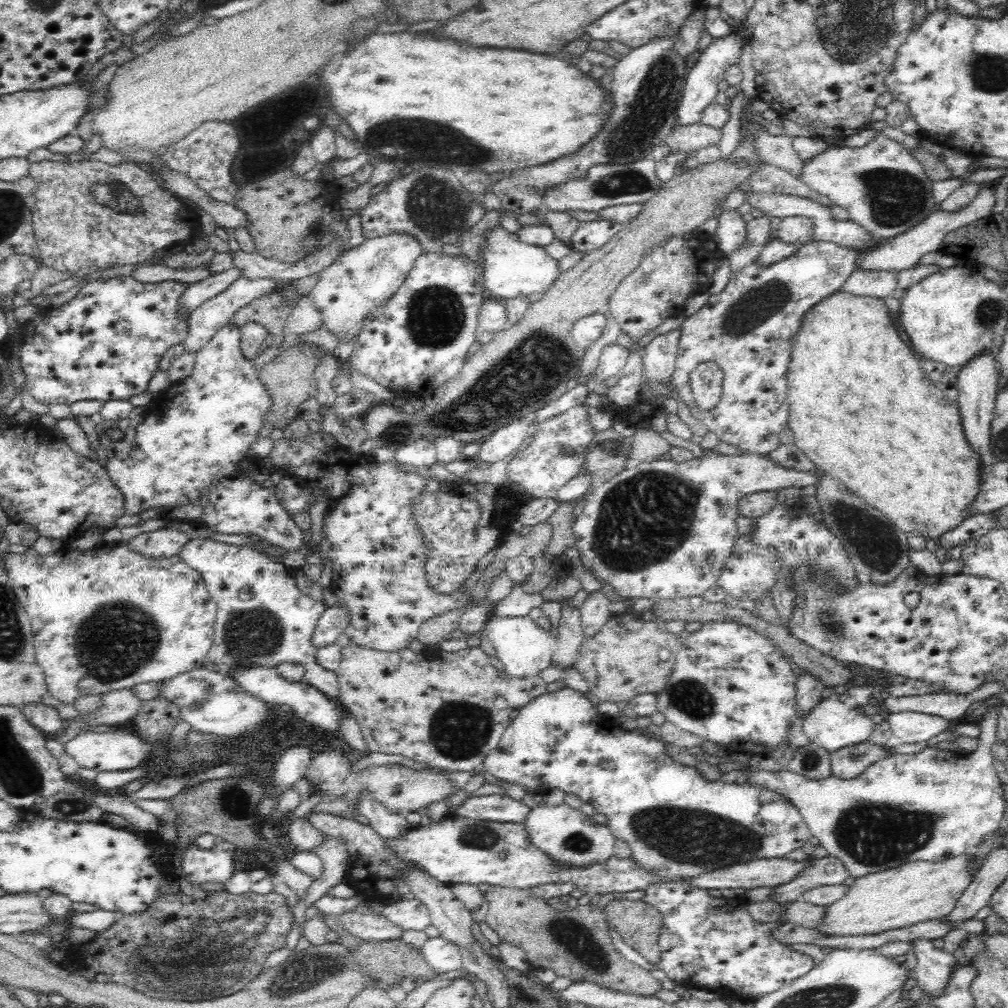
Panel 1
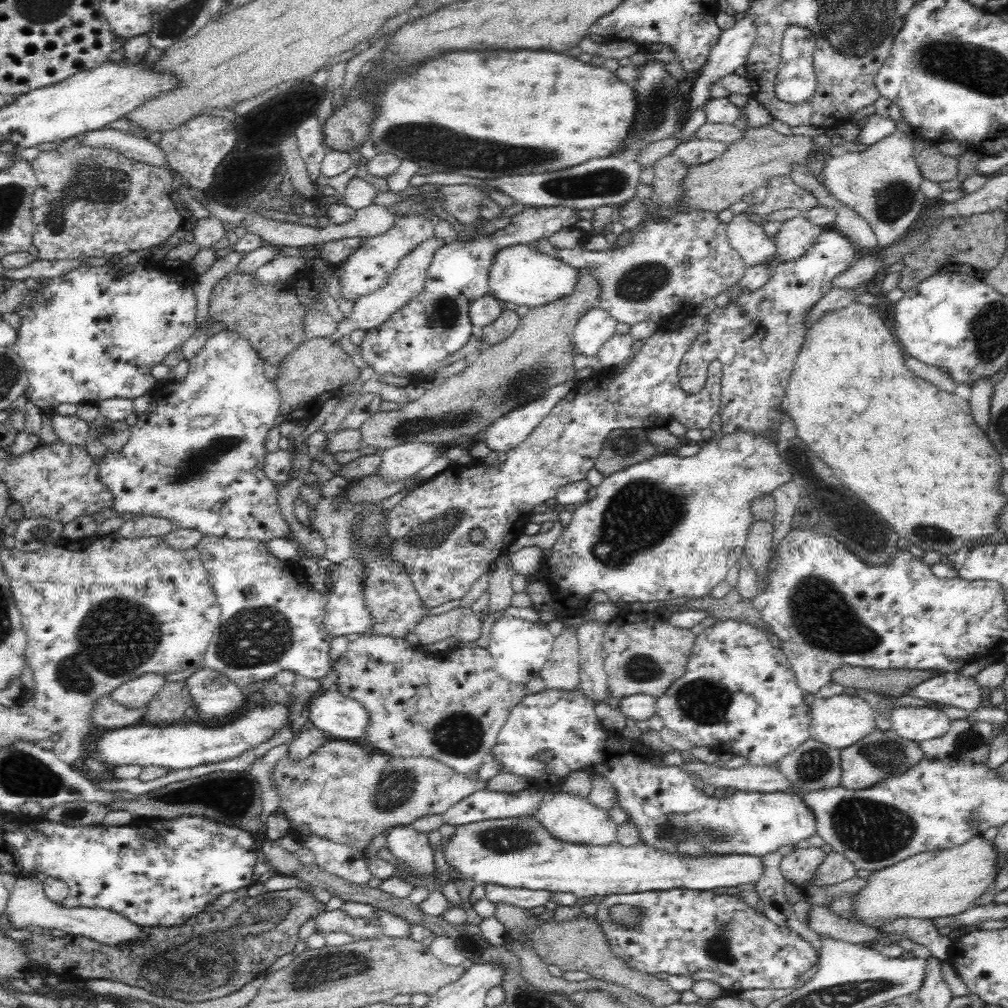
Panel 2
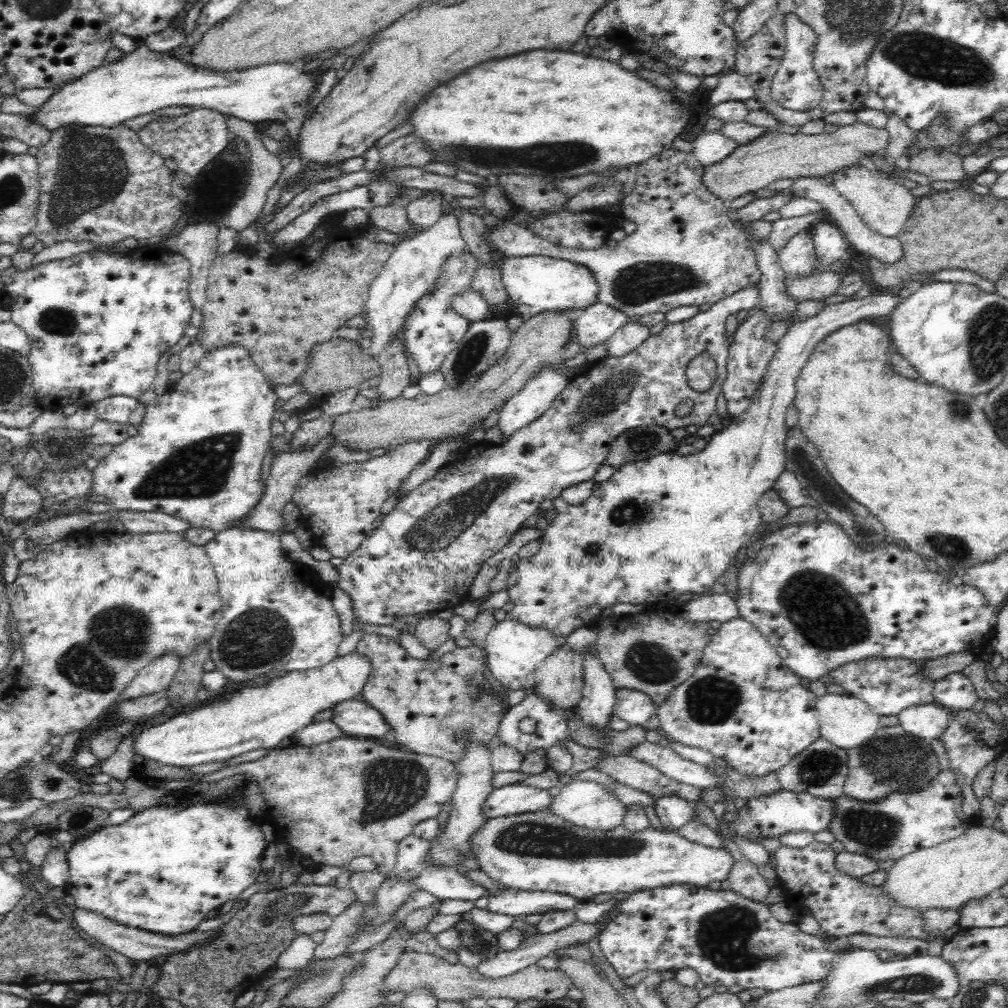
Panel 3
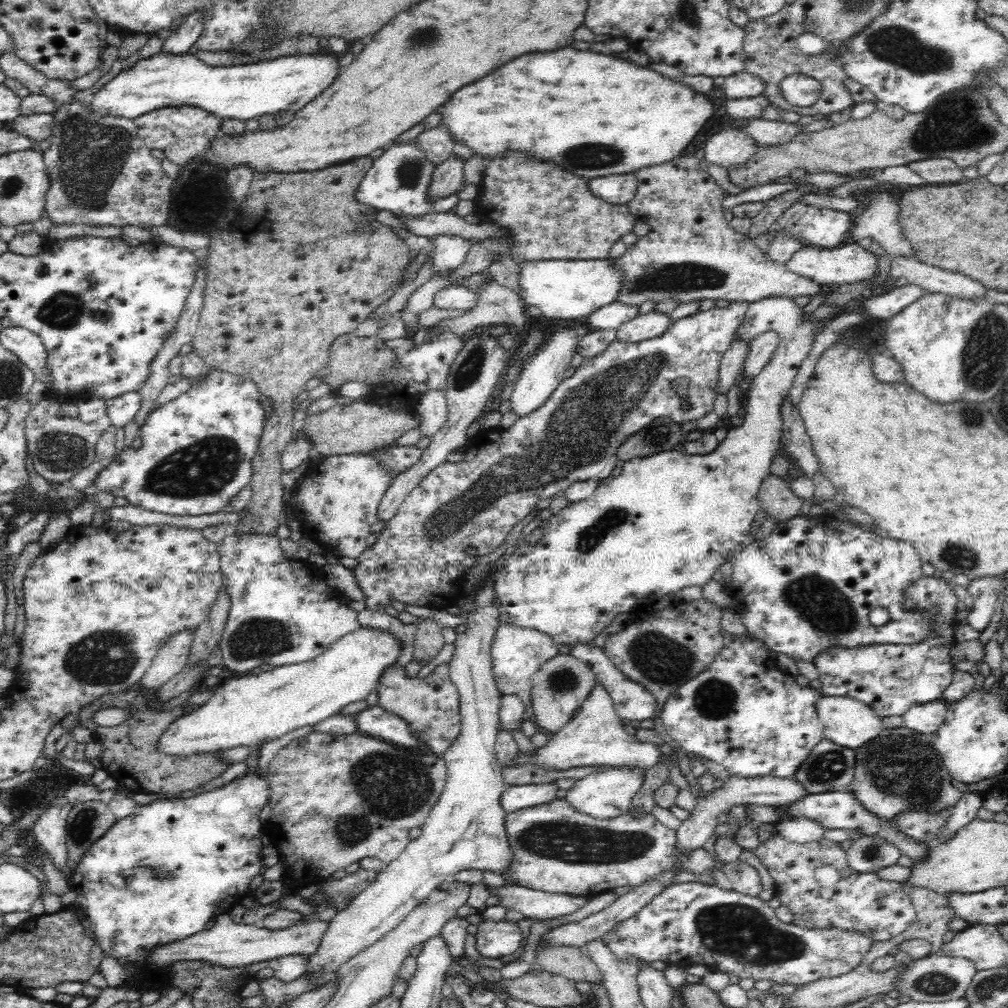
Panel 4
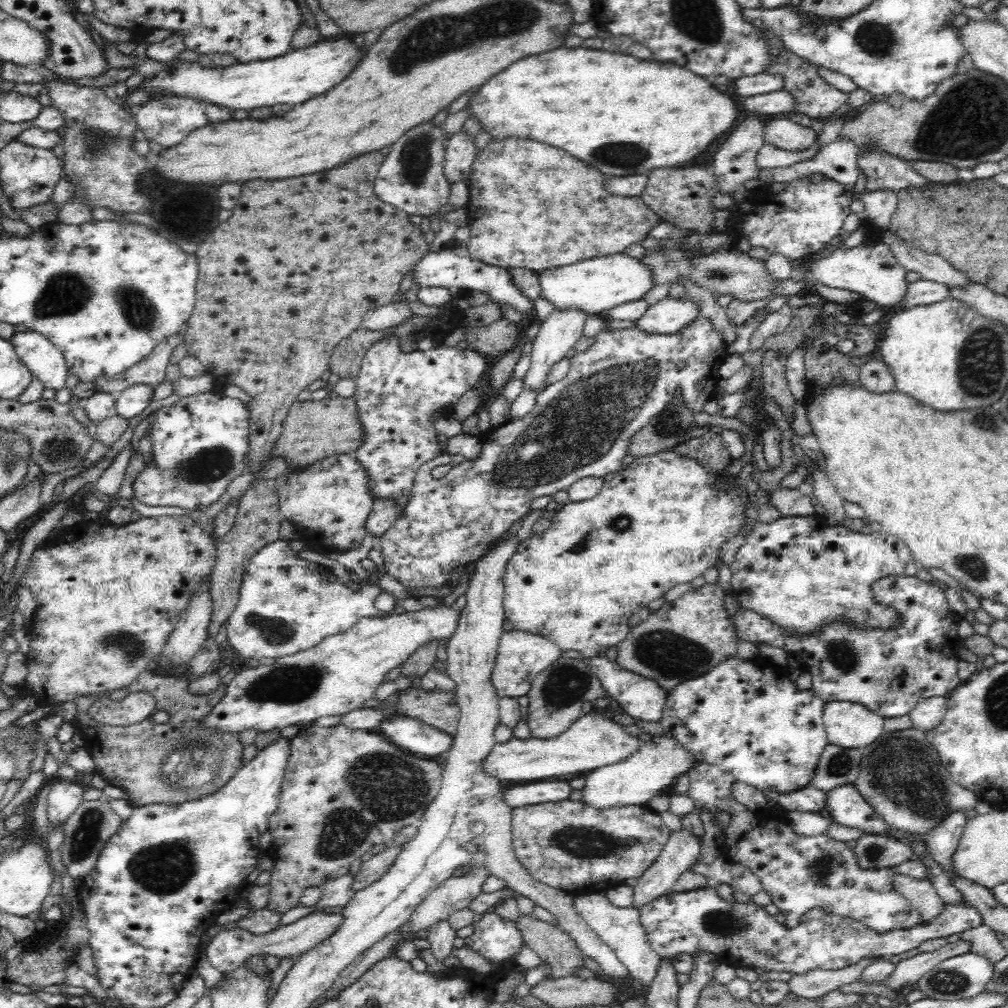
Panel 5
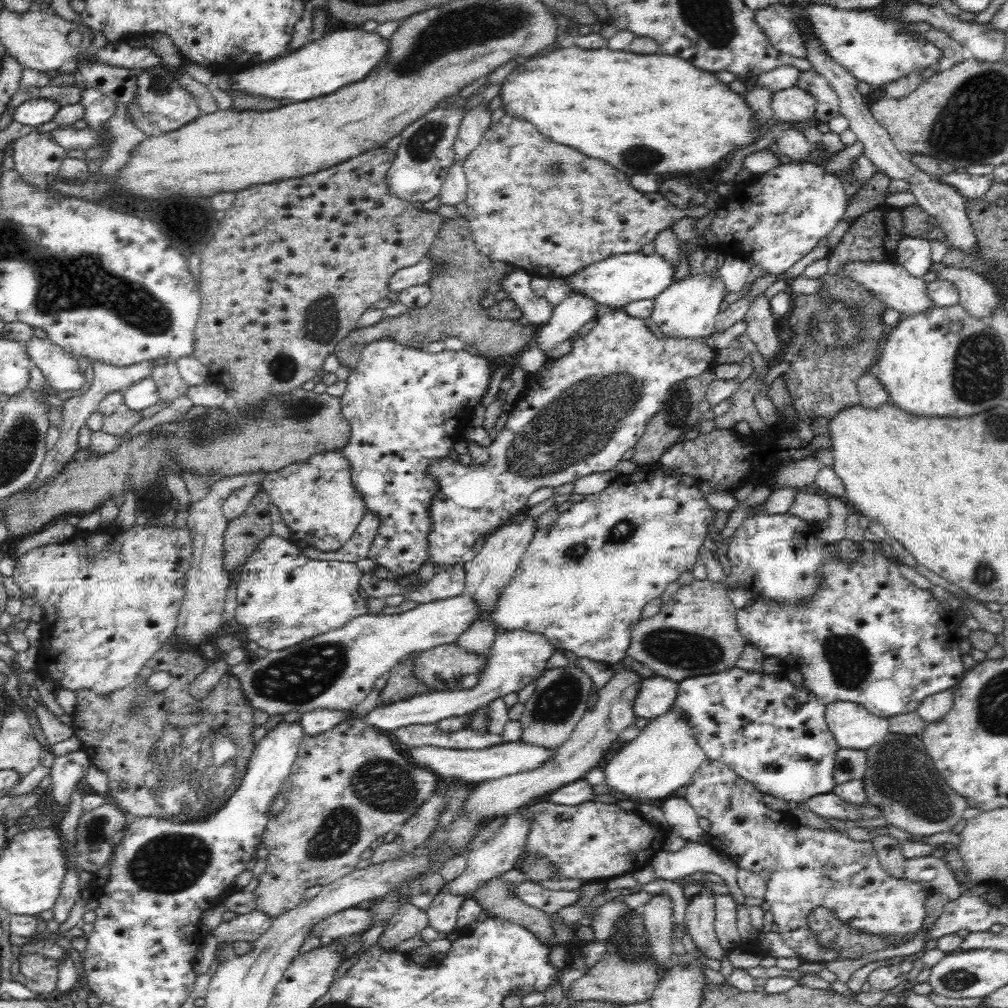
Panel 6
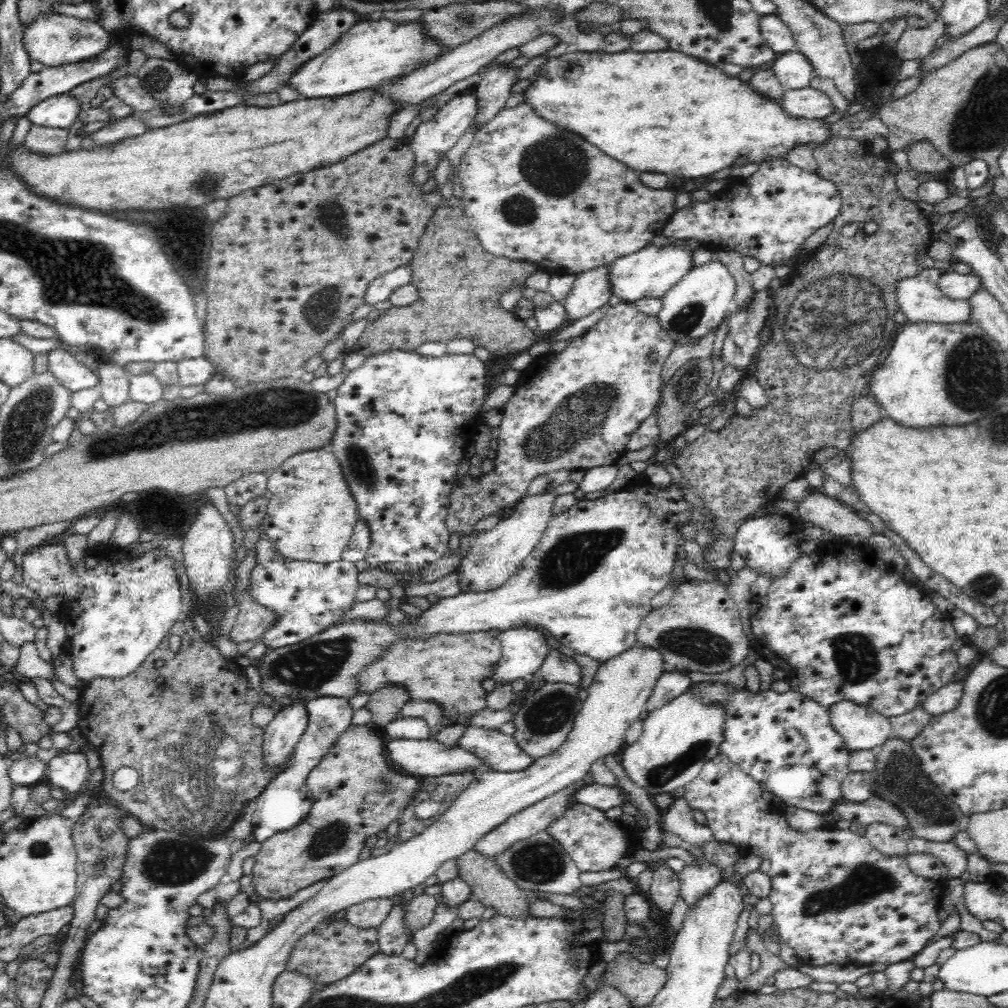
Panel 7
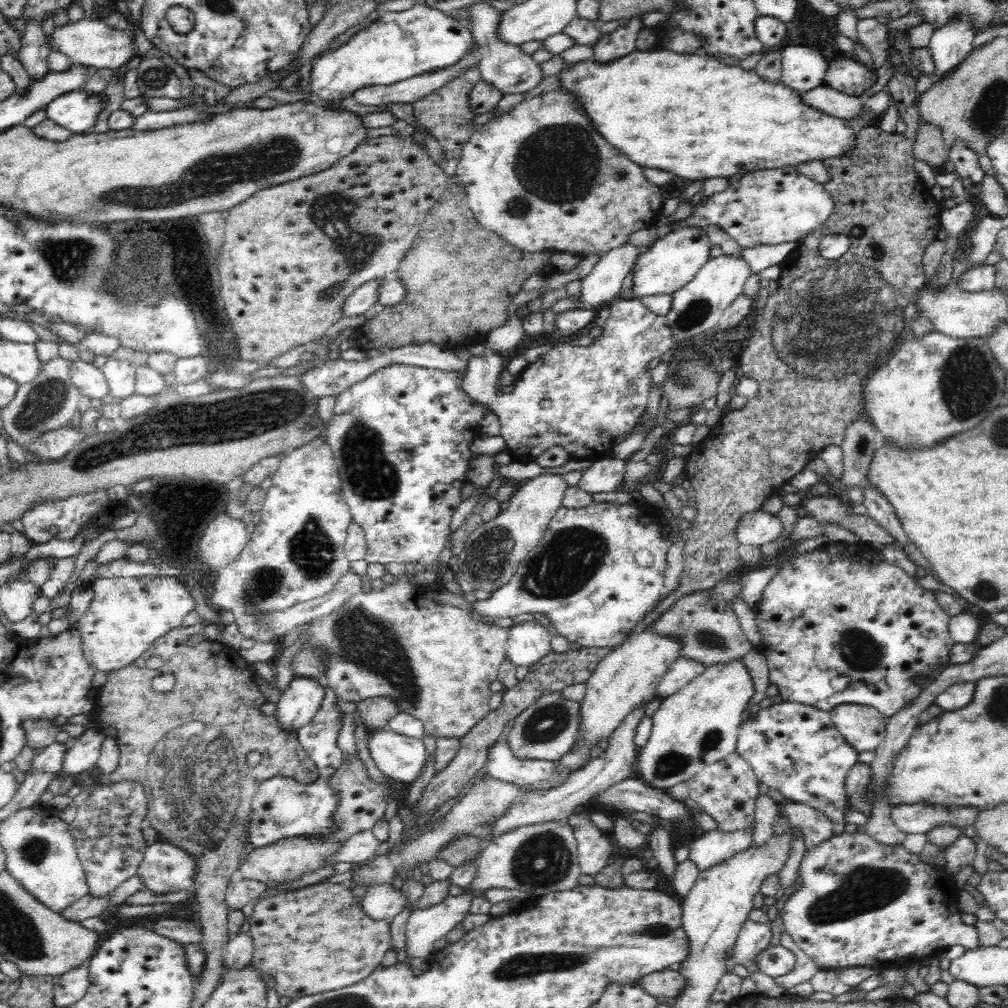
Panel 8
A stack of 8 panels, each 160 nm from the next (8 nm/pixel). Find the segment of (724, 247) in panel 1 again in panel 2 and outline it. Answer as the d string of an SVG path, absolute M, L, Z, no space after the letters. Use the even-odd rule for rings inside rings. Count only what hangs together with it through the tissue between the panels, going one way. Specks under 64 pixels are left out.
M746 213L734 216L726 224L726 235L731 248L747 267L768 262L777 252L774 240L766 235L763 225L750 222Z

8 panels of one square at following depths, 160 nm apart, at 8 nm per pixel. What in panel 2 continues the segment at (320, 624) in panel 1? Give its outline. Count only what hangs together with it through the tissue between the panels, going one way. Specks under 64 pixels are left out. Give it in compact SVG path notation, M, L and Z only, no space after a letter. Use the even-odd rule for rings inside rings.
M350 557L344 562L333 565L329 569L330 575L330 594L327 597L325 608L324 629L328 636L336 638L339 636L348 636L348 634L360 634L372 626L372 619L364 607L362 600L362 563L356 557Z

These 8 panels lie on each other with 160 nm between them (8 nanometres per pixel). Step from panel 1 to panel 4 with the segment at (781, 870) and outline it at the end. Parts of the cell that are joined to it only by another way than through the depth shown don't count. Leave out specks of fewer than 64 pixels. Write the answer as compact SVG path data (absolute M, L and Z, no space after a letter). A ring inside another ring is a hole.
M563 799L506 813L504 832L508 847L512 851L512 860L500 875L508 884L532 888L542 892L569 894L591 899L594 895L607 891L619 891L622 886L635 887L643 882L655 879L659 874L669 871L691 872L694 876L713 874L718 869L716 857L710 855L704 846L692 848L690 852L681 852L677 846L677 832L660 823L654 815L633 818L629 813L610 820L596 820L578 813Z

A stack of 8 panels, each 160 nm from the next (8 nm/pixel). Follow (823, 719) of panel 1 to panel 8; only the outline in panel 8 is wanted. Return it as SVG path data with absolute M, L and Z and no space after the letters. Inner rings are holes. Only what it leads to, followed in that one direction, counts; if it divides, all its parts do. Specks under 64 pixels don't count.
M845 703L829 710L832 723L856 752L870 752L886 736L887 718L876 708Z

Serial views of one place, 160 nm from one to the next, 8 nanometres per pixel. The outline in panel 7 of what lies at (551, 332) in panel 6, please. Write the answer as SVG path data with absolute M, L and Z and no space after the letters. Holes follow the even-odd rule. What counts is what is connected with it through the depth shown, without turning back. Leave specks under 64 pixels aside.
M608 265L580 273L562 304L567 315L566 325L581 320L602 308L610 298Z

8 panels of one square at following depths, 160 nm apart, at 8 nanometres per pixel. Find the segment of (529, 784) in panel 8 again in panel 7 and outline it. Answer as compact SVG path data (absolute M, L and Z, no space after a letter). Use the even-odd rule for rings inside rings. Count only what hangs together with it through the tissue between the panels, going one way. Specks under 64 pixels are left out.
M469 726L456 744L475 753L498 772L520 772L533 760L518 746L513 736L502 734L499 730Z

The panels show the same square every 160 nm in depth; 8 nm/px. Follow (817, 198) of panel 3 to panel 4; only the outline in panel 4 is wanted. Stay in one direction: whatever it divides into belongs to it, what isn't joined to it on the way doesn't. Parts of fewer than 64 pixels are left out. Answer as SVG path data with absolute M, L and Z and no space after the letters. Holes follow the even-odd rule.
M891 257L892 279L902 278L925 293L941 292L968 300L985 298L986 287L970 277L918 262L915 257Z

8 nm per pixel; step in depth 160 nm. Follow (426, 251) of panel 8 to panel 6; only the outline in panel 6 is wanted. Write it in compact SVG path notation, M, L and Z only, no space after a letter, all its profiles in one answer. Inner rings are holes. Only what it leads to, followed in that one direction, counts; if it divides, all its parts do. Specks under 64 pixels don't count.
M460 217L458 220L443 224L438 231L434 244L432 244L432 250L428 252L427 256L436 264L441 264L445 268L445 273L433 278L427 284L433 292L432 300L422 308L410 309L407 314L396 316L396 318L386 317L382 322L378 322L376 326L360 327L347 334L335 346L332 354L338 358L340 365L348 368L349 372L352 372L358 366L361 352L368 344L384 338L391 338L405 347L426 350L430 343L444 341L446 338L456 336L465 345L472 344L472 346L476 346L479 355L486 358L496 358L496 356L504 356L504 354L516 354L518 350L524 349L526 344L533 340L534 332L538 328L537 325L521 326L516 321L491 320L485 314L485 310L478 304L482 296L494 294L494 292L500 290L500 285L498 284L500 284L502 276L512 272L515 268L508 263L501 263L482 255L476 249L475 242L471 236L469 222L466 219Z

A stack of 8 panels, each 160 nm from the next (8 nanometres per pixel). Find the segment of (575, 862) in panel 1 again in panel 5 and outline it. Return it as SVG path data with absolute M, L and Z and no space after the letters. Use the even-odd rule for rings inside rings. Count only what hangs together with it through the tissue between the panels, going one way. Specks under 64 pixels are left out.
M668 735L656 736L652 742L643 742L630 758L596 768L586 774L580 802L599 810L646 805L654 796L671 793L676 776L691 769L695 764L692 753L680 743L676 743Z

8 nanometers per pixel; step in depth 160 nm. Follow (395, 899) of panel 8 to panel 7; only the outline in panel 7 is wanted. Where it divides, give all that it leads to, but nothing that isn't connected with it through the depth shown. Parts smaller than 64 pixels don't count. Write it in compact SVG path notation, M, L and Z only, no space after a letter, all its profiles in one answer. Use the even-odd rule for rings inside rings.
M389 898L367 900L348 907L342 921L361 929L377 929L391 911L392 903Z

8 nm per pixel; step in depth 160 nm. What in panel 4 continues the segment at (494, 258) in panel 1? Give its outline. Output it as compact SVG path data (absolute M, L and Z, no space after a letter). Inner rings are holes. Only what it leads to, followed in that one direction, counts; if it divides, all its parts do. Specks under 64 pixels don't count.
M608 259L602 260L533 260L518 263L518 296L524 305L536 306L548 320L574 320L588 317L592 312L616 298L620 288L620 270L614 269Z

